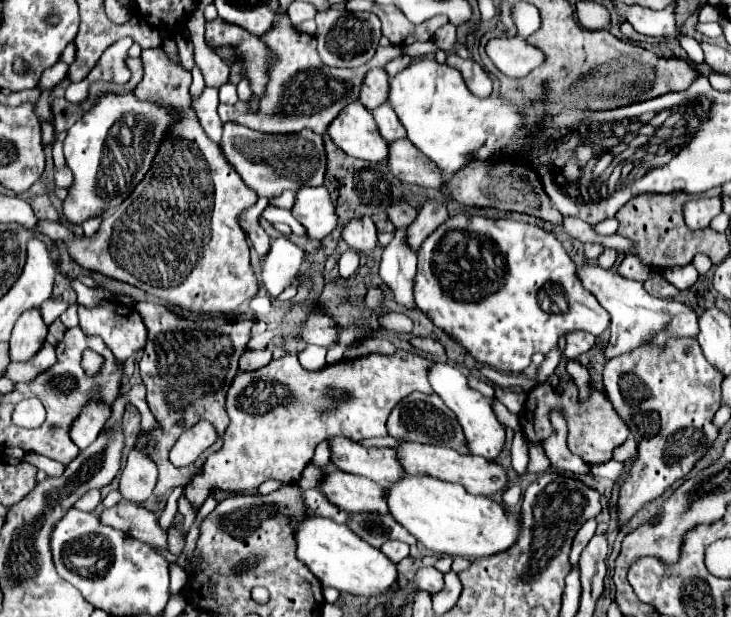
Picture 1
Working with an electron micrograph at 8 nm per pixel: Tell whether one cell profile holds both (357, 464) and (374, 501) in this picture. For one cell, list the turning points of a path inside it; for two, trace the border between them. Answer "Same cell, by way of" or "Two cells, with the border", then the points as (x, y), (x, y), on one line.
Two cells, with the border (331, 466), (335, 466), (337, 467), (337, 469), (341, 469), (341, 471), (352, 473), (353, 475), (369, 478), (371, 481), (377, 482), (384, 488)

